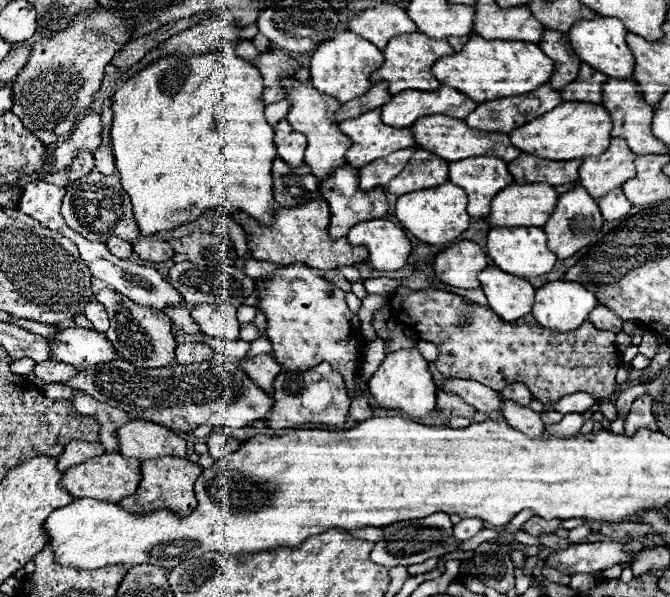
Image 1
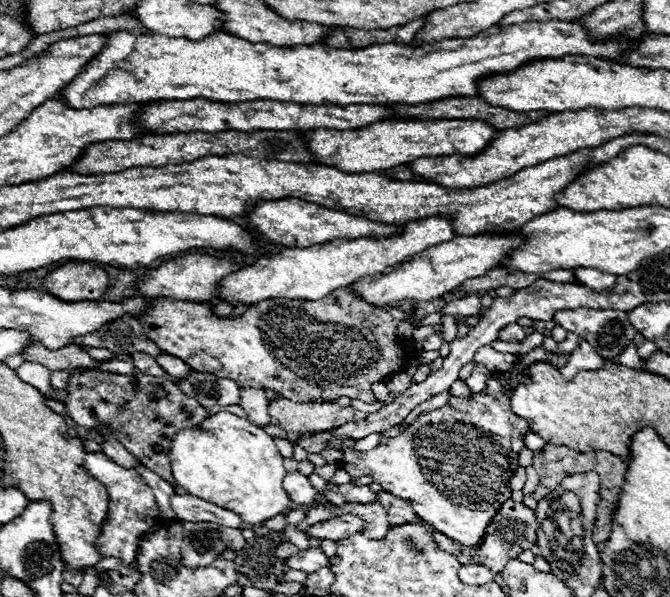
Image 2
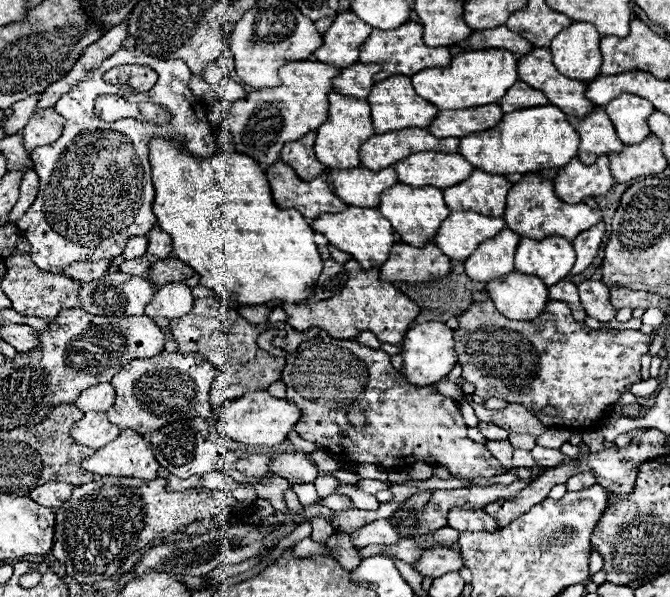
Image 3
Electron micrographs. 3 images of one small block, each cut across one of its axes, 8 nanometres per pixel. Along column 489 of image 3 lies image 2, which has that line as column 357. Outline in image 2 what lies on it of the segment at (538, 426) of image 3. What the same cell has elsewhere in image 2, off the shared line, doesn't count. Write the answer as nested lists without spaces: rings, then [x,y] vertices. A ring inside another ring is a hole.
[[[276,396],[268,404],[272,424],[280,426],[292,444],[298,444],[300,436],[320,434],[334,430],[346,422],[360,422],[366,418],[364,412],[352,406],[338,406],[328,402],[292,402],[284,396]]]

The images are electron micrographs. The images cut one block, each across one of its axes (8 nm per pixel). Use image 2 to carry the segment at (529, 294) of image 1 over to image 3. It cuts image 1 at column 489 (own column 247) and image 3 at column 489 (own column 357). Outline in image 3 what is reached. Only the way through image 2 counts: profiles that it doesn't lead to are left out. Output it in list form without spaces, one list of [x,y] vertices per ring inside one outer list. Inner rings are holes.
[[[504,228],[494,238],[482,242],[464,260],[466,274],[476,282],[490,282],[504,278],[508,272],[514,272],[512,256],[516,252],[518,242],[520,236],[516,236],[510,228]]]

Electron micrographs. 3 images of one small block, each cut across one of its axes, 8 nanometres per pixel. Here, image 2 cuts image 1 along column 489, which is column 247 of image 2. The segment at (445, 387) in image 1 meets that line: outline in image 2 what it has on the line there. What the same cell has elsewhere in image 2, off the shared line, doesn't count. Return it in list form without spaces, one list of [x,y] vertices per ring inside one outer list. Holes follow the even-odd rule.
[[[240,388],[240,402],[238,402],[252,424],[270,424],[268,416],[268,398],[266,392],[260,388]]]

